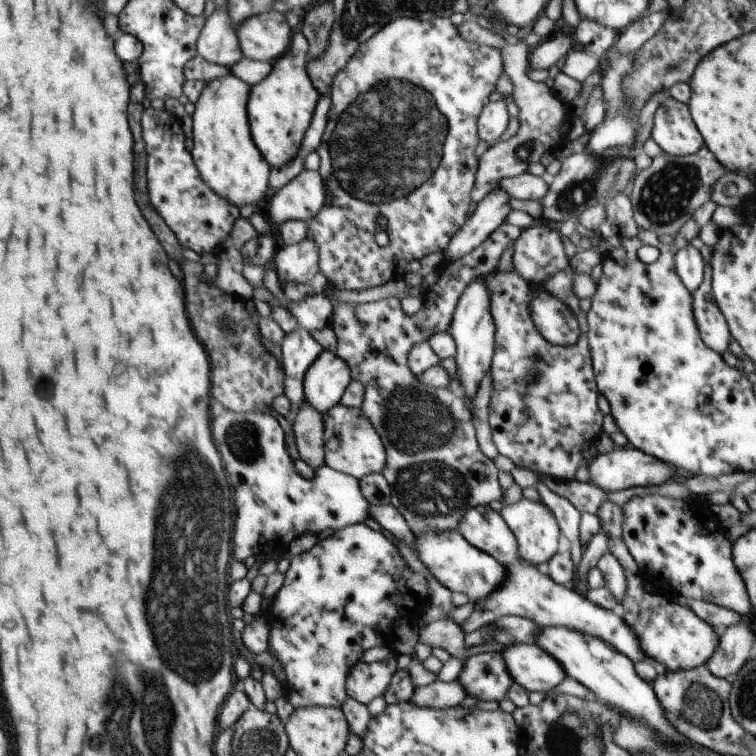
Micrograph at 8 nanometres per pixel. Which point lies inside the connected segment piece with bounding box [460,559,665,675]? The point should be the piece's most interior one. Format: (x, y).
(525, 592)

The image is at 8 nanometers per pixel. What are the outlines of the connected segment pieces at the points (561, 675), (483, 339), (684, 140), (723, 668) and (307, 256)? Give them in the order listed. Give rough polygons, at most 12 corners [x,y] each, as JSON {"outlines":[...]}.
{"outlines":[[[533,643],[499,652],[513,682],[549,692],[567,676]],[[473,279],[449,326],[465,402],[491,369],[490,290]],[[664,92],[650,138],[668,155],[687,156],[701,134],[685,103]],[[743,622],[727,627],[706,662],[717,678],[749,659],[753,636]],[[307,238],[275,252],[279,283],[308,283],[317,249]]]}

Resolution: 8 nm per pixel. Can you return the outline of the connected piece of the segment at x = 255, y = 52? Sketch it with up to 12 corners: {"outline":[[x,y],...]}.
{"outline":[[280,12],[236,27],[244,56],[279,60],[291,30]]}

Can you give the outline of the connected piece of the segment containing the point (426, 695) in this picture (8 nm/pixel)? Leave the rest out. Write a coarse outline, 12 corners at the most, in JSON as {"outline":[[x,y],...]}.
{"outline":[[435,679],[415,687],[408,700],[416,707],[457,707],[465,694],[457,681]]}

